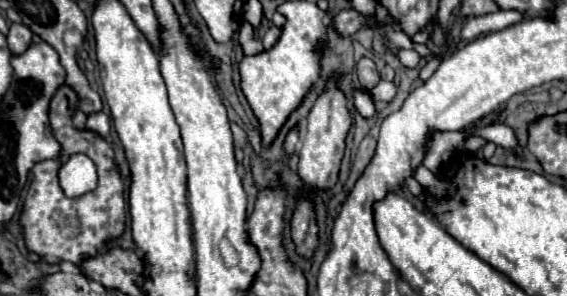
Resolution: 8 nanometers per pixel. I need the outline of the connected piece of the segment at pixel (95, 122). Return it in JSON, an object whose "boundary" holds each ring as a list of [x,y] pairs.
{"boundary":[[[103,111],[91,113],[91,115],[87,115],[85,127],[87,127],[89,131],[95,131],[95,133],[99,133],[101,137],[105,137],[111,129],[111,118],[110,116],[105,115]]]}

